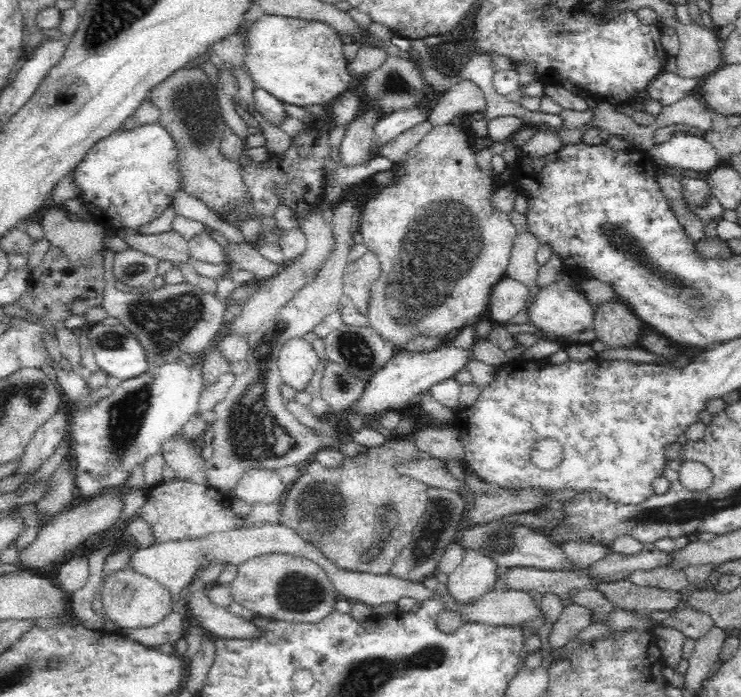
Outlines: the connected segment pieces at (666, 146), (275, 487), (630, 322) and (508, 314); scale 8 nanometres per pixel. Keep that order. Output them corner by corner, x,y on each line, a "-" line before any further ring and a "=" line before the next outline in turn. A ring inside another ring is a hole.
682,130
674,131
666,142
653,143
647,151
657,165
678,166
701,172
721,162
711,142
701,135
=
258,466
250,467
248,470
242,472
242,476
240,476
238,482
236,482
234,491
235,495
240,499
251,504
254,500
257,500
258,502
270,502
270,500
274,500
274,498
282,492
282,488
284,488
284,485
280,483
276,469
=
618,294
596,306
593,329
607,347
636,347
644,323
=
504,276
492,287
485,316
498,322
509,322
525,306
528,292
525,284

